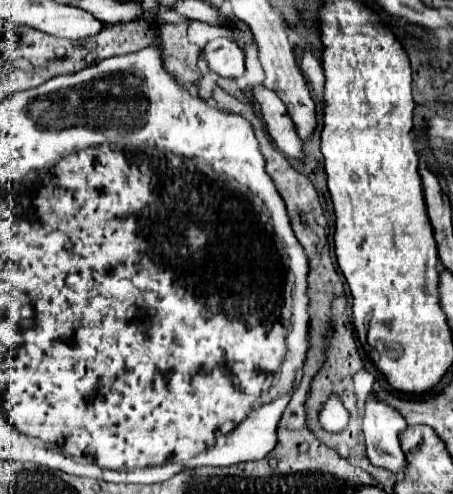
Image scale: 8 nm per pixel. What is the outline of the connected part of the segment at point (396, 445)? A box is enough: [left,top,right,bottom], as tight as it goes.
[363,396,409,476]

